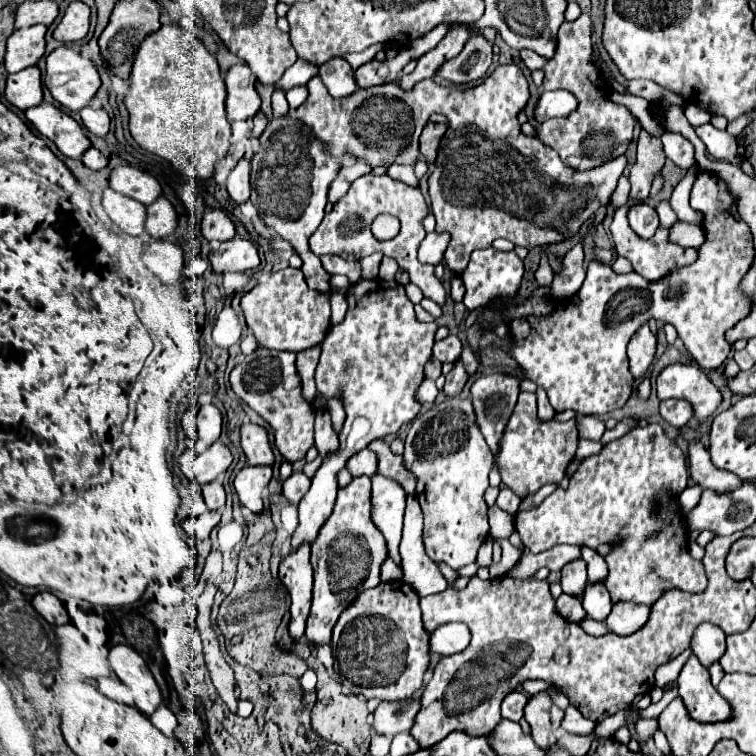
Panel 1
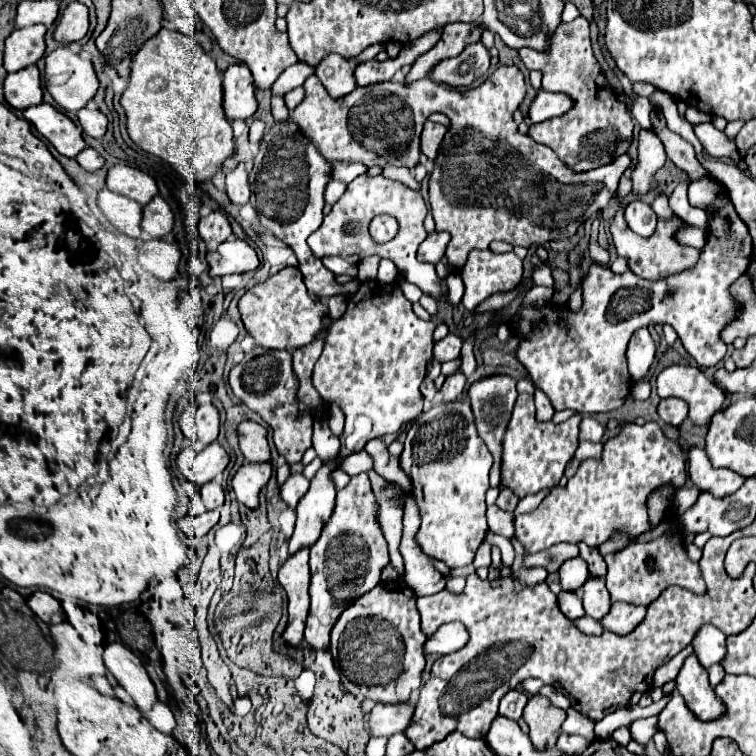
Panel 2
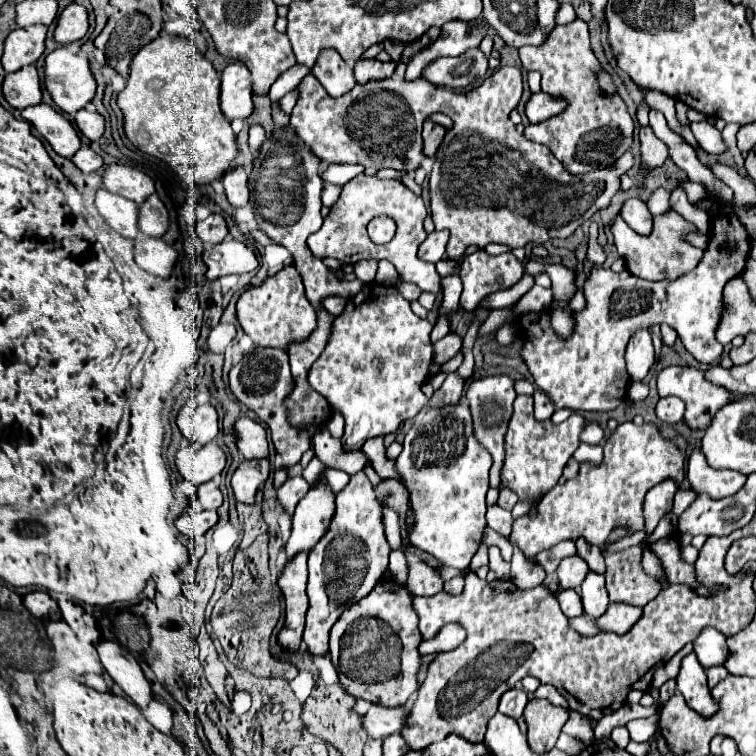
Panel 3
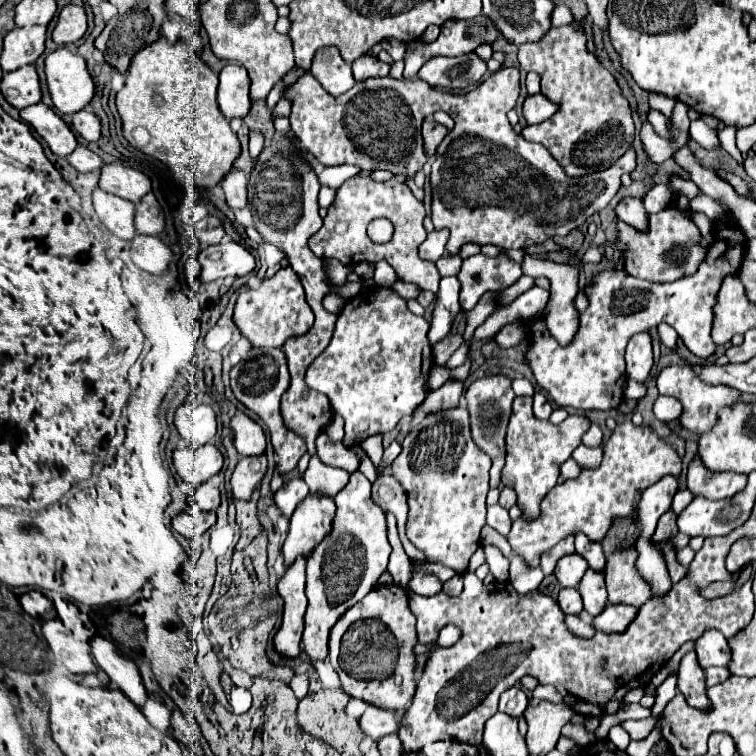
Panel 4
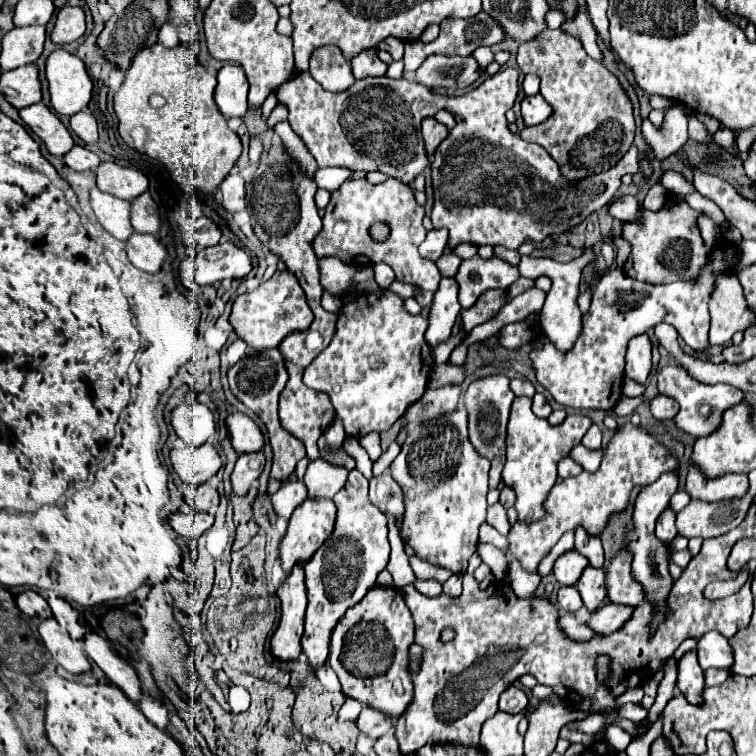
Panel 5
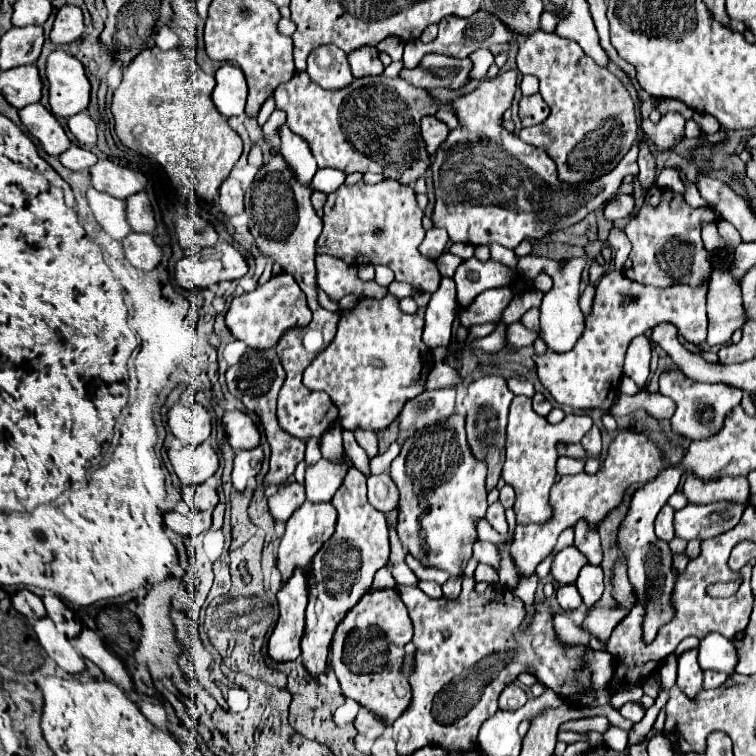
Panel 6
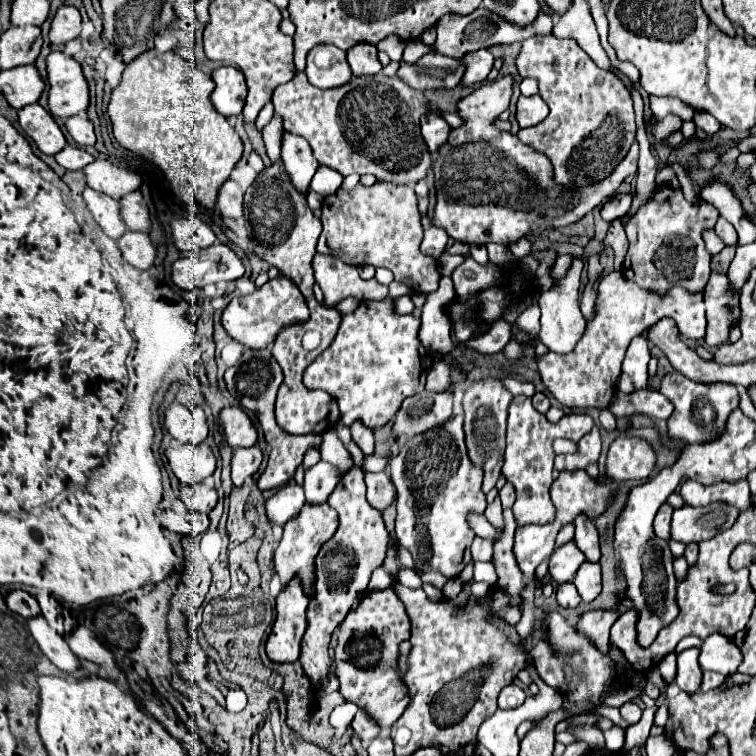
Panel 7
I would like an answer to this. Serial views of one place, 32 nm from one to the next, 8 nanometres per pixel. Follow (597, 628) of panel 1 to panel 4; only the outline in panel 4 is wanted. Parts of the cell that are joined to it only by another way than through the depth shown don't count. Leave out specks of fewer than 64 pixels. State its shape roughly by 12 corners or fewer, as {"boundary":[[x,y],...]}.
{"boundary":[[564,616],[566,628],[578,638],[592,638],[596,630],[578,616]]}

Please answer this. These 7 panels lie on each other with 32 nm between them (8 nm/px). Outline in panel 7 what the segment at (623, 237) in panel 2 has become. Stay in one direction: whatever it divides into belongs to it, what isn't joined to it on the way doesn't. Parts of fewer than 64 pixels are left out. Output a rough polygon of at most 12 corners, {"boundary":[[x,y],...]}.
{"boundary":[[660,188],[626,224],[624,276],[702,292],[718,210]]}

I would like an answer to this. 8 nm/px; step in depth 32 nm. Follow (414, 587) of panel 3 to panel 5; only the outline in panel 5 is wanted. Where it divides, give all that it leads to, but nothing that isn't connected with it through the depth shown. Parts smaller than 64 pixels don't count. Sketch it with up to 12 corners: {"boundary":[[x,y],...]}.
{"boundary":[[416,580],[414,586],[426,596],[440,596],[436,580]]}

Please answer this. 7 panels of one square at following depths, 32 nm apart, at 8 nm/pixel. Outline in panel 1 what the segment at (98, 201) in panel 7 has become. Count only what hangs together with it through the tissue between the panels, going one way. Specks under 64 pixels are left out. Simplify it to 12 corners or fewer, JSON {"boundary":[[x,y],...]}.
{"boundary":[[110,188],[102,206],[126,234],[144,234],[146,206]]}

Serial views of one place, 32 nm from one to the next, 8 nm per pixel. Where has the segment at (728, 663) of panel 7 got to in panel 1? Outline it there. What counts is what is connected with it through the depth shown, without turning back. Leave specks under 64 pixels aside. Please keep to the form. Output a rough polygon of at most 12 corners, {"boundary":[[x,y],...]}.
{"boundary":[[702,624],[692,638],[692,652],[702,666],[726,652],[726,634]]}

